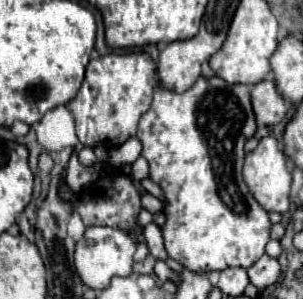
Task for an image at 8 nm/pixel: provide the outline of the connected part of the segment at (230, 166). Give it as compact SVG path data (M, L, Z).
M216 75L210 79L200 77L184 93L174 93L158 85L150 109L140 117L136 137L142 143L142 155L150 165L150 179L164 189L168 221L162 227L162 235L166 251L174 261L192 271L208 273L226 267L250 267L260 255L264 255L272 223L242 179L244 143L254 131L256 121L250 105L250 87L230 85Z

